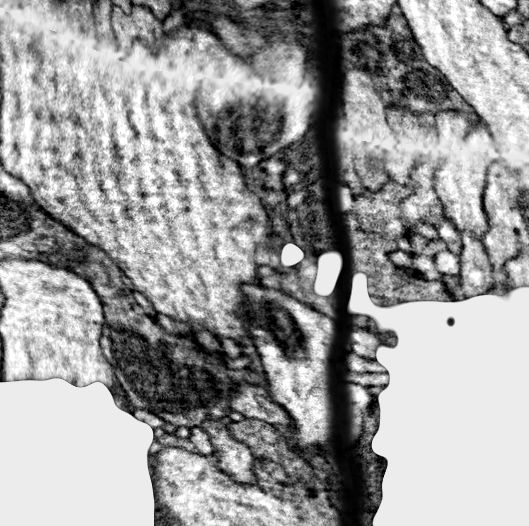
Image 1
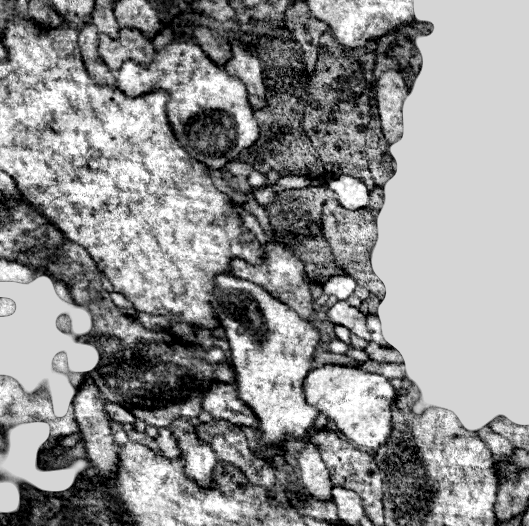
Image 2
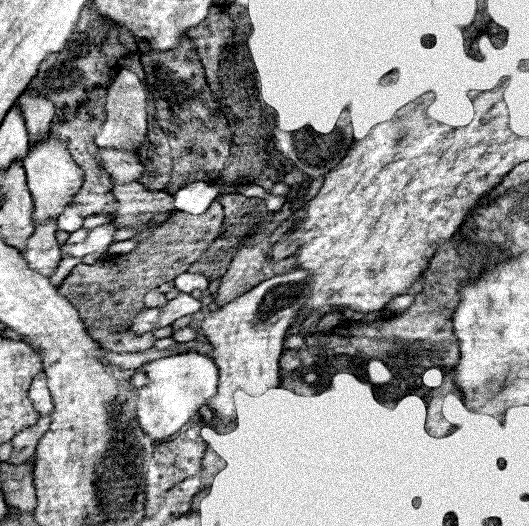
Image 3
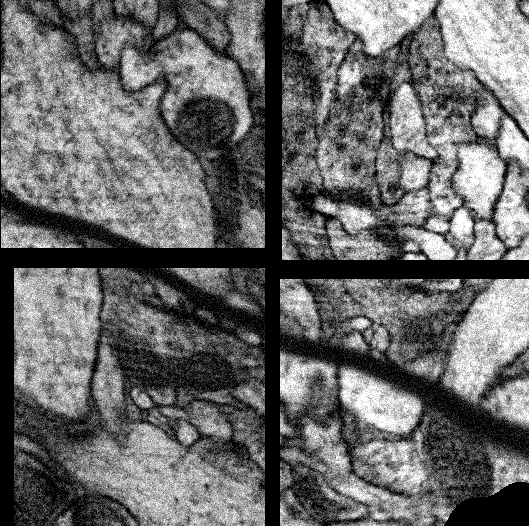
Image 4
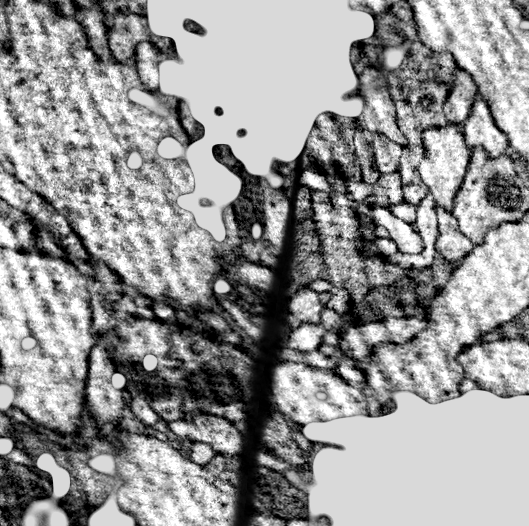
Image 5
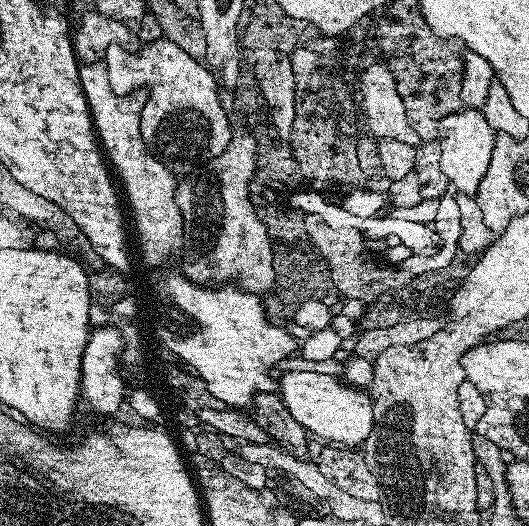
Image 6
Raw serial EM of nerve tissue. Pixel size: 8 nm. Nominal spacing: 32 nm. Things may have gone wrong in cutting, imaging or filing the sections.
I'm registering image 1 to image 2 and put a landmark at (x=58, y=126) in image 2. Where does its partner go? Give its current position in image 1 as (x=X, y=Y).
(x=84, y=114)

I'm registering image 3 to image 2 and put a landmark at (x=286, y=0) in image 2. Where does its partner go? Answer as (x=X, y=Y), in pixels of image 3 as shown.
(x=229, y=8)

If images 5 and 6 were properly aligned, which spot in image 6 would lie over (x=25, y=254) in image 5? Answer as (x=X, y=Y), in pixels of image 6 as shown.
(x=30, y=254)

